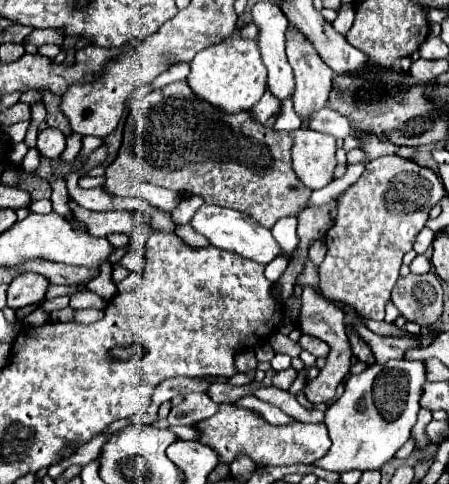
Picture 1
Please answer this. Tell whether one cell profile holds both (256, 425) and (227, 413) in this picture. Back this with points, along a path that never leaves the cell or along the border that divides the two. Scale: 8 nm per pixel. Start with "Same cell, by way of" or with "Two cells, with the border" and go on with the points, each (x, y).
Same cell, by way of (241, 421)

